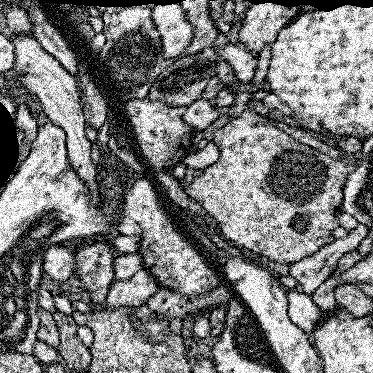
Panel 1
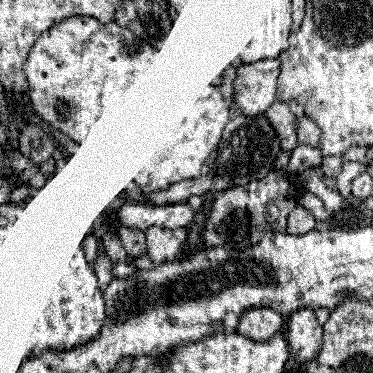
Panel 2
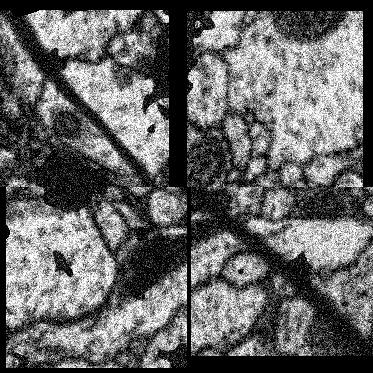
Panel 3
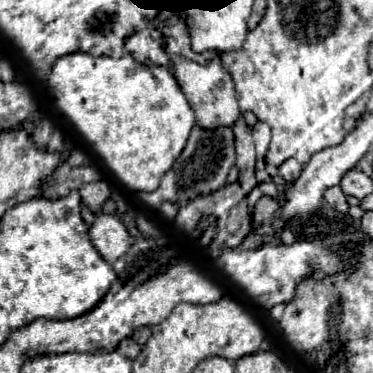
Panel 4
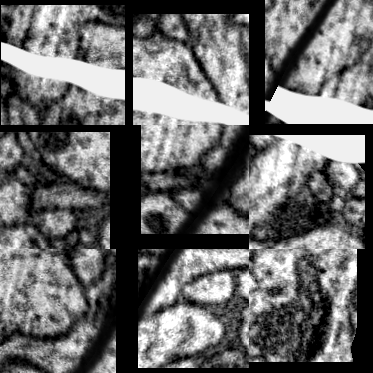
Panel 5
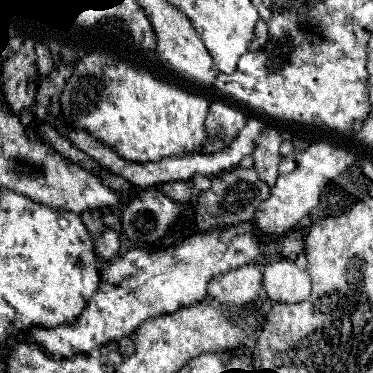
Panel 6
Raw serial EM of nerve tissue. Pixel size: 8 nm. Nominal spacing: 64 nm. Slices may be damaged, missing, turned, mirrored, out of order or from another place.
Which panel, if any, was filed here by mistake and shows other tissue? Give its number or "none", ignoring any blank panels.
1

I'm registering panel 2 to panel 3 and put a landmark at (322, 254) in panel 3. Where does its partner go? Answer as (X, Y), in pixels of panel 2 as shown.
(356, 270)

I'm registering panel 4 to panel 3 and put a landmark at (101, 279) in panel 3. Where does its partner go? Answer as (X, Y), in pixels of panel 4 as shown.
(95, 284)

